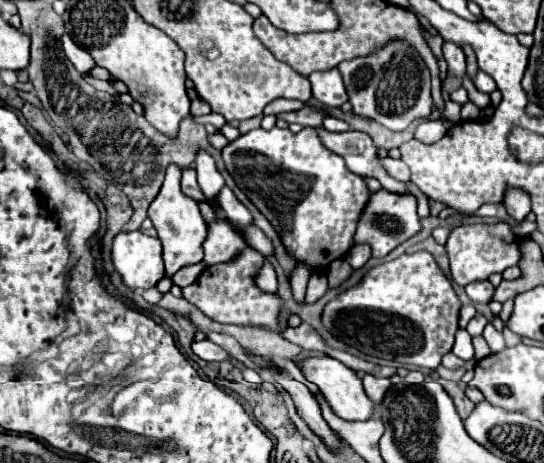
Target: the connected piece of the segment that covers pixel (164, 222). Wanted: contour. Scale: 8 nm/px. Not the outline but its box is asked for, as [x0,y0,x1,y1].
[149,165,207,277]

